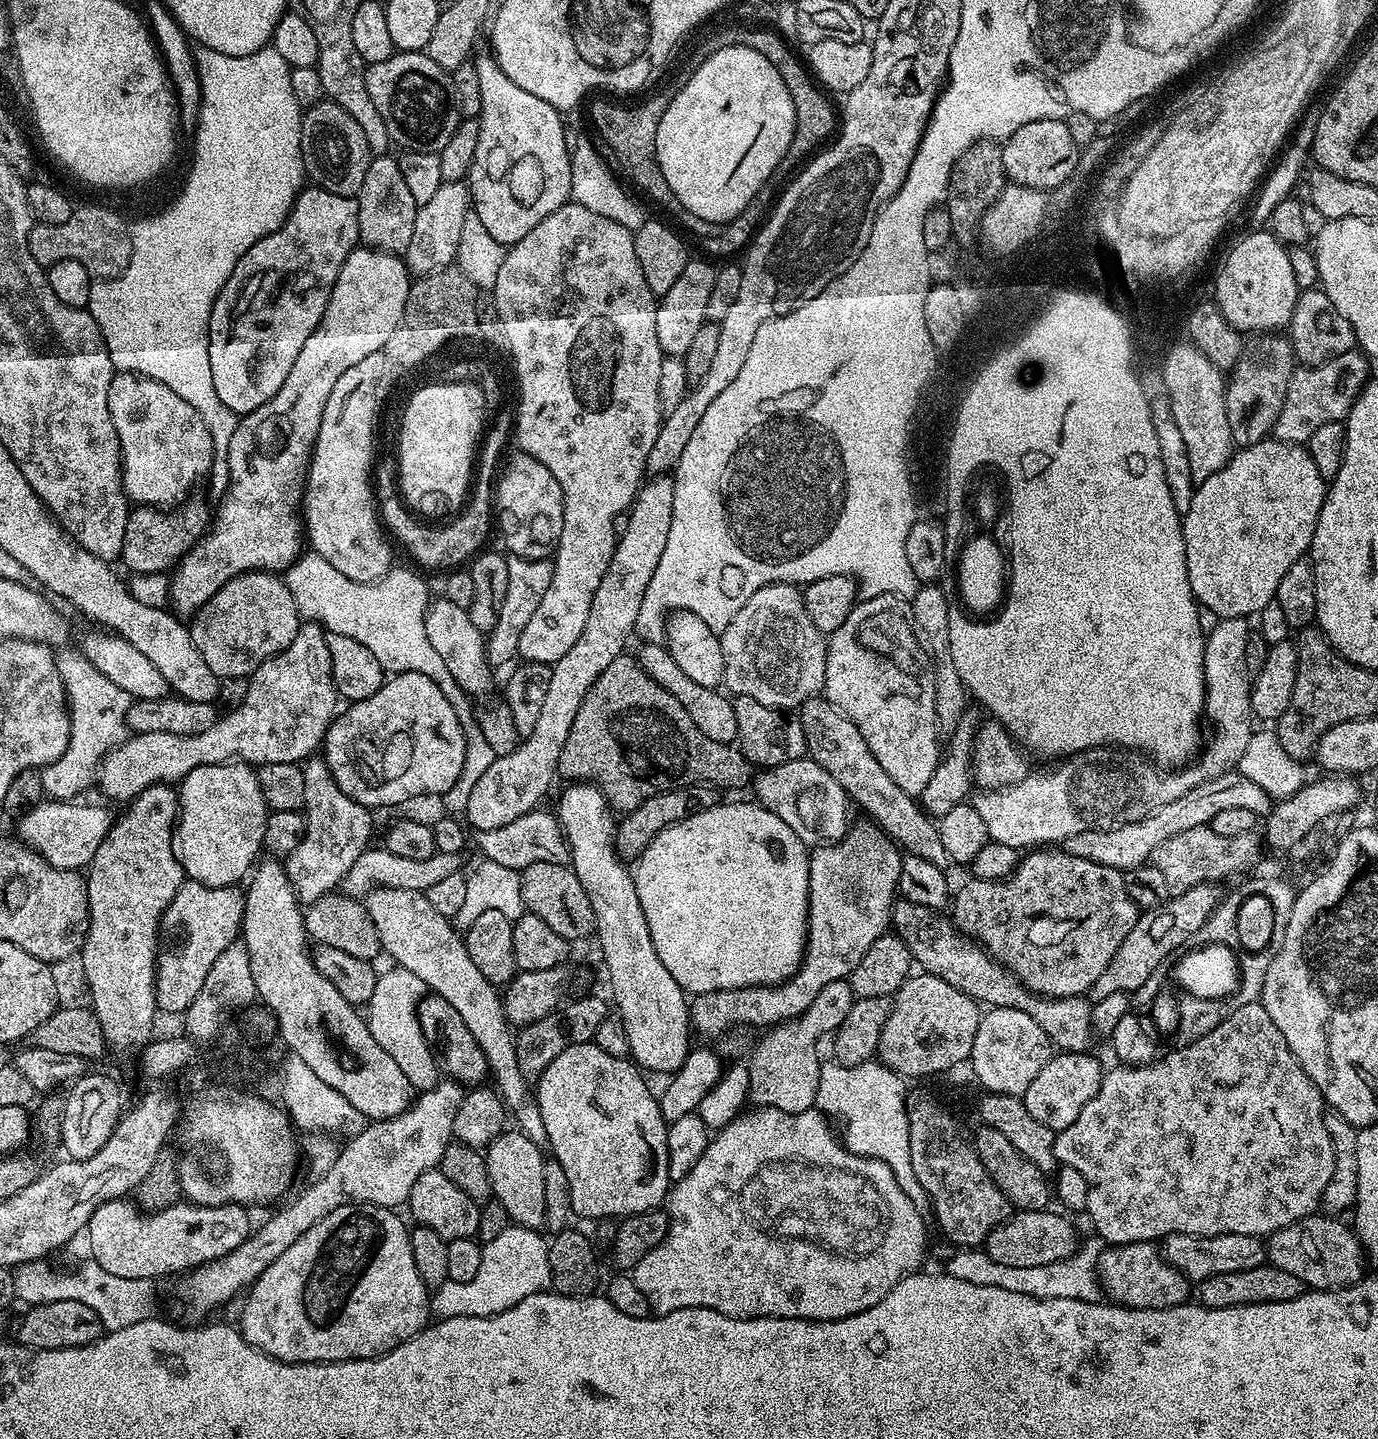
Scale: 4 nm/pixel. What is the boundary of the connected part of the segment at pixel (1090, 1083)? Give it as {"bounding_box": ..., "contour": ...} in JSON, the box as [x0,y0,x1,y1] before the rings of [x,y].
{"bounding_box":[1022,1051,1106,1130],"contour":[[[1061,1051],[1053,1055],[1052,1059],[1046,1062],[1046,1066],[1042,1066],[1038,1078],[1030,1082],[1030,1090],[1026,1090],[1022,1099],[1026,1110],[1030,1110],[1032,1117],[1038,1118],[1042,1126],[1050,1126],[1054,1130],[1070,1126],[1076,1121],[1078,1114],[1082,1114],[1086,1102],[1090,1102],[1090,1098],[1098,1094],[1106,1068],[1105,1065],[1100,1065],[1092,1055],[1091,1051]]]}

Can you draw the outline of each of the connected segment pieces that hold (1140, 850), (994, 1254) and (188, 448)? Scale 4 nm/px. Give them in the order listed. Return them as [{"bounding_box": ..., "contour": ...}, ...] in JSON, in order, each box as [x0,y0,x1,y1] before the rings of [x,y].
[{"bounding_box":[1066,770,1273,874],"contour":[[[1233,770],[1213,780],[1207,780],[1202,786],[1190,790],[1190,794],[1176,798],[1174,802],[1162,806],[1162,810],[1154,810],[1154,814],[1138,822],[1130,822],[1110,830],[1076,834],[1067,840],[1066,851],[1078,858],[1090,858],[1090,862],[1117,868],[1118,871],[1127,874],[1139,864],[1149,863],[1154,850],[1158,850],[1158,846],[1162,846],[1166,838],[1174,838],[1174,834],[1211,825],[1212,819],[1221,810],[1250,810],[1250,814],[1264,818],[1273,805],[1273,797],[1268,796],[1266,790],[1262,790],[1262,786],[1250,782],[1250,778],[1246,778],[1246,774],[1242,774],[1239,770]]]},{"bounding_box":[986,1211,1078,1266],"contour":[[[1017,1211],[1009,1215],[989,1234],[986,1241],[988,1256],[994,1258],[994,1262],[1002,1262],[1002,1266],[1050,1266],[1070,1259],[1078,1247],[1076,1228],[1066,1217],[1052,1211]]]},{"bounding_box":[110,372,212,510],"contour":[[[116,372],[110,382],[110,418],[118,430],[124,493],[133,505],[171,510],[193,495],[192,487],[212,471],[206,422],[170,386],[136,372]]]}]

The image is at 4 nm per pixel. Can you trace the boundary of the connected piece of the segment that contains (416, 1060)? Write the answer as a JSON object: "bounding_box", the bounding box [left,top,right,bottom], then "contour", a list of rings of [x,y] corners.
{"bounding_box":[366,966,438,1086],"contour":[[[392,966],[389,972],[381,971],[377,975],[374,994],[370,994],[366,1005],[368,1029],[370,1034],[374,1034],[374,1042],[378,1042],[378,1046],[382,1046],[382,1050],[386,1050],[386,1054],[398,1062],[402,1074],[406,1074],[413,1086],[431,1086],[438,1079],[436,1057],[416,1017],[416,1008],[425,995],[422,978],[410,974],[410,970]]]}

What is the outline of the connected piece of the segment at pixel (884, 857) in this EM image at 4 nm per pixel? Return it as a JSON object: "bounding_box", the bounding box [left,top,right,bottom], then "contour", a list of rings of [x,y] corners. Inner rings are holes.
{"bounding_box":[688,822,902,1038],"contour":[[[872,822],[867,823],[849,827],[847,836],[834,844],[821,844],[811,849],[808,857],[808,936],[804,941],[800,969],[780,984],[695,993],[688,1006],[690,1024],[695,1031],[697,1028],[704,1036],[720,1038],[728,1034],[731,1028],[740,1028],[743,1024],[748,1028],[767,1030],[798,1018],[806,1006],[818,998],[819,992],[830,986],[830,982],[847,980],[854,966],[866,958],[866,950],[870,950],[870,946],[874,946],[874,942],[878,942],[878,938],[889,931],[892,906],[898,899],[902,852],[896,841],[884,833],[883,828]]]}

